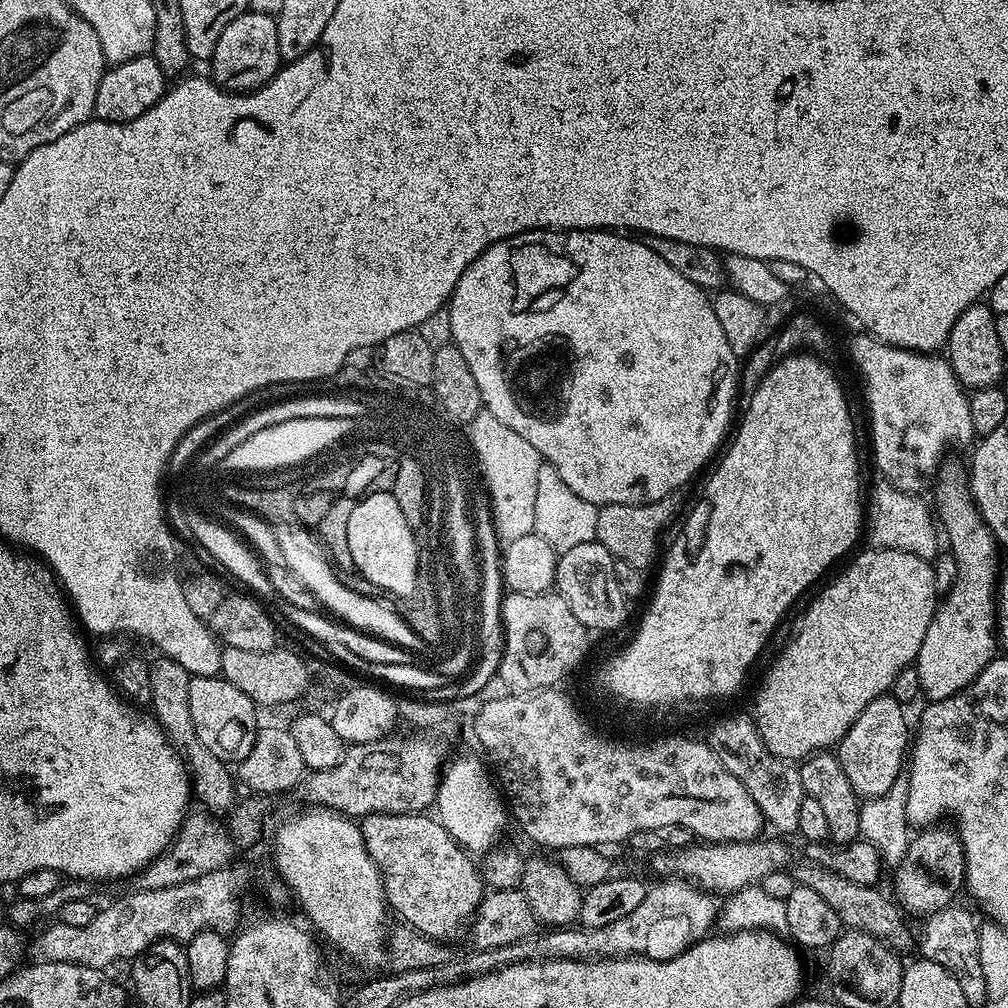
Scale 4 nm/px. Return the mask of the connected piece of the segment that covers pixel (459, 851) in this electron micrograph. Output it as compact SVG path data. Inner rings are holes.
M373 812L359 821L360 833L368 847L372 861L384 877L384 898L387 907L401 916L400 920L414 931L431 940L448 942L451 936L460 932L476 914L476 910L486 895L486 885L481 869L471 855L457 844L439 819L428 814L415 812Z

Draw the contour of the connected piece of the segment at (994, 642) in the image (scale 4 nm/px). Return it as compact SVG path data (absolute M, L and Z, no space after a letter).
M952 468L948 476L943 476L941 475L934 484L937 500L934 508L938 513L943 535L944 532L948 535L947 547L951 551L952 559L958 562L958 574L954 586L949 592L943 593L942 599L937 603L930 630L926 630L926 638L922 638L922 650L918 650L914 661L914 667L918 670L920 691L925 697L928 696L929 701L945 700L958 694L967 684L972 684L974 678L978 678L978 674L982 674L985 666L998 655L998 581L1002 567L1000 556L996 553L998 541L972 501L965 473Z

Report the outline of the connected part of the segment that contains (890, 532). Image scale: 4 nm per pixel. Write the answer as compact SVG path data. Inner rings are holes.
M880 482L880 485L872 492L872 497L866 500L866 540L873 548L889 548L890 550L902 550L906 554L914 554L918 558L929 562L935 561L938 555L936 548L936 532L938 536L938 524L934 519L934 512L931 507L923 504L919 495L898 490L894 485L887 482Z

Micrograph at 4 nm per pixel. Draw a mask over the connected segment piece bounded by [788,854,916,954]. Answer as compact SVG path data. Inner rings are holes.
M802 854L791 859L788 871L795 878L797 885L817 891L826 902L830 903L830 908L838 914L841 925L855 931L870 933L900 954L905 954L904 952L911 947L912 949L915 947L916 937L914 938L907 924L901 919L904 916L903 911L890 896L888 898L882 894L879 887L860 886L858 883L849 882L820 862L807 859Z

